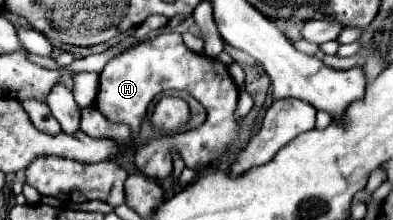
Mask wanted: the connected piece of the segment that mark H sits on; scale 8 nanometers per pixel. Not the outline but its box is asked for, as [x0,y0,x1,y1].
[93,32,243,180]

